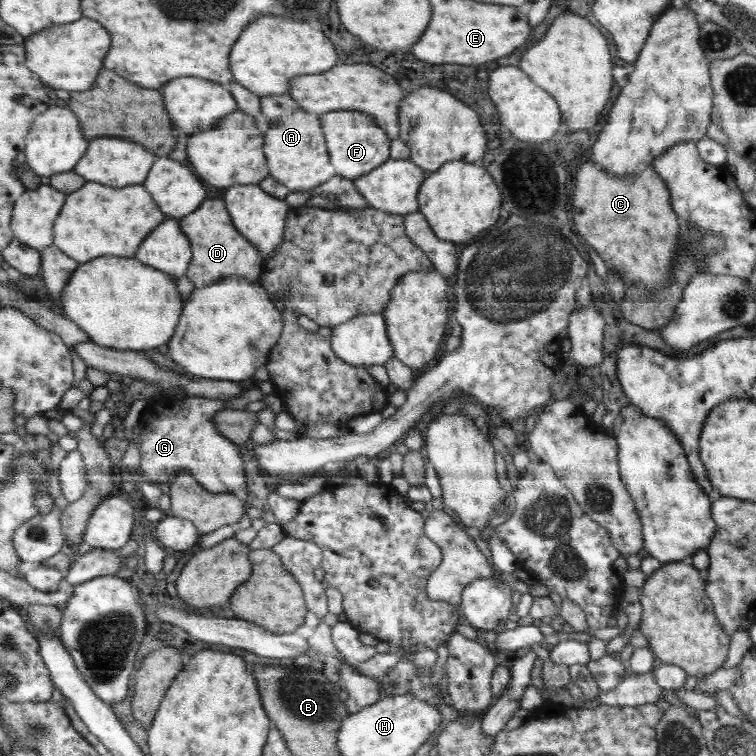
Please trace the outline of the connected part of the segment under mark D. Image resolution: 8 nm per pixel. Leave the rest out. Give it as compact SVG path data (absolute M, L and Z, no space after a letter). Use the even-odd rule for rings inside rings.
M206 200L198 212L184 216L180 228L192 244L193 263L190 263L186 276L196 288L204 288L224 279L239 277L254 281L262 275L265 258L260 256L252 241L248 242L230 222L226 206L222 200Z

